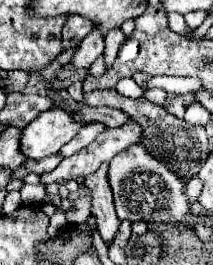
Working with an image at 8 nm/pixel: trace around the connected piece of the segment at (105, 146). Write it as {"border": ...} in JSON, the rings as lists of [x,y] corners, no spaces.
{"border":[[[132,120],[120,128],[108,128],[92,144],[88,144],[80,152],[64,158],[50,174],[42,174],[42,182],[50,184],[56,180],[86,178],[86,176],[94,174],[94,170],[98,170],[98,166],[102,162],[112,160],[126,146],[140,142],[140,134],[142,134],[142,128]]]}

